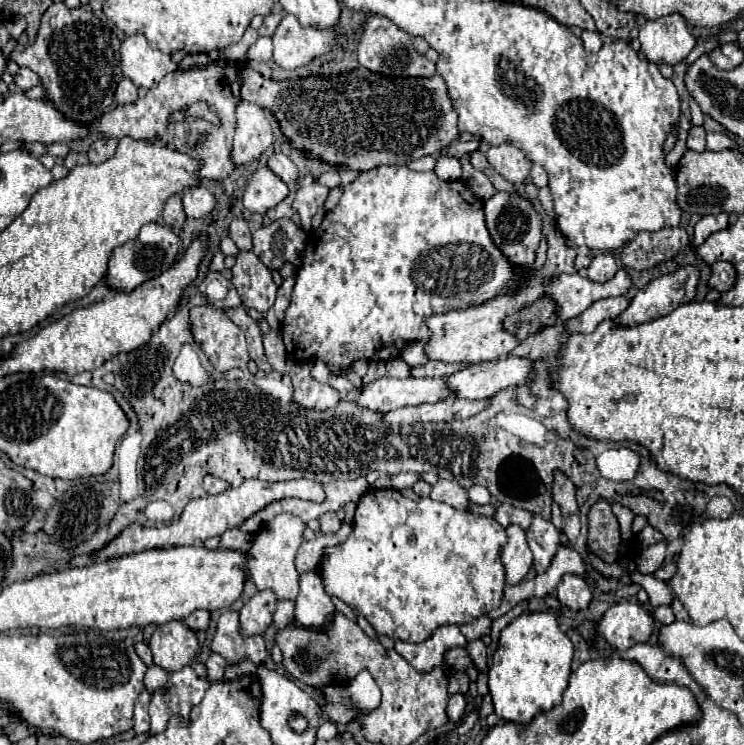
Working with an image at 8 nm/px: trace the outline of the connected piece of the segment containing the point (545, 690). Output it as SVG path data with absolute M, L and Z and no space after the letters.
M523 613L513 619L497 643L489 669L489 693L497 717L529 725L537 713L547 713L561 703L571 675L573 645L551 613Z

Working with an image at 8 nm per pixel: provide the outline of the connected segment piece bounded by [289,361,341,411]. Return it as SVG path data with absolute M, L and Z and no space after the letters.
M305 361L293 363L289 369L289 377L293 379L295 387L295 403L307 407L307 409L331 409L335 407L339 399L339 391L335 391L329 383L319 383L309 375L309 365Z

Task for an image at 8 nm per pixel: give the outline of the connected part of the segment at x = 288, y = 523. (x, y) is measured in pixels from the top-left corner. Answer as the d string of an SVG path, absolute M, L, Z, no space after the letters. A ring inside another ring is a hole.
M281 513L257 535L255 545L249 551L249 555L253 559L247 565L249 575L255 581L257 589L271 589L277 595L277 599L291 599L293 601L297 597L297 593L299 593L299 573L295 569L293 559L295 559L295 553L301 545L303 529L305 529L305 523L299 517Z

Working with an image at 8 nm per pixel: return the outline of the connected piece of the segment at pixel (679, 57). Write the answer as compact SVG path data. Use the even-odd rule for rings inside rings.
M673 13L647 21L639 29L639 43L647 61L655 65L677 65L689 55L697 41L689 33L685 19L679 13Z

